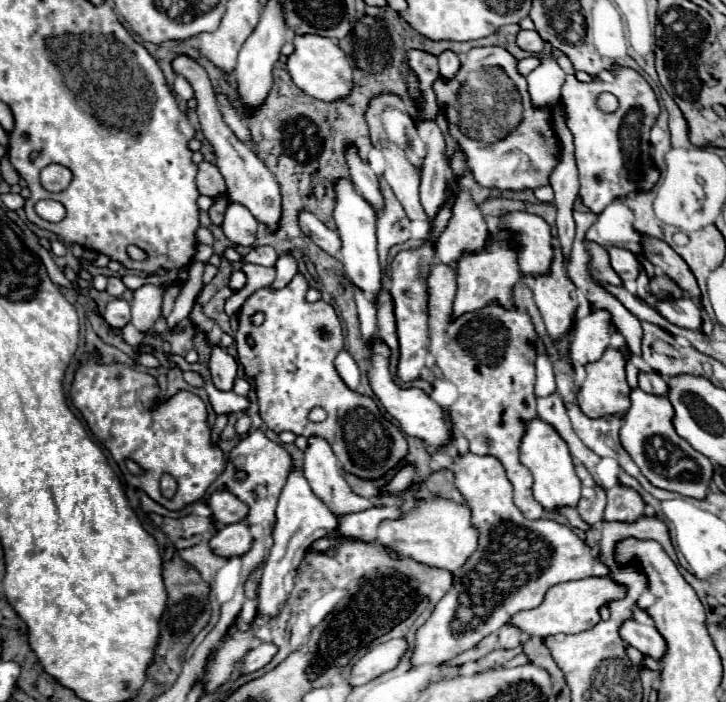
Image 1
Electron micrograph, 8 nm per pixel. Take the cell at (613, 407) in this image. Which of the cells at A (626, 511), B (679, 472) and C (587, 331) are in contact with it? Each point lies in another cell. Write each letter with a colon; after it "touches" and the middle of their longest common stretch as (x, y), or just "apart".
A: apart
B: touches (630, 402)
C: touches (598, 358)

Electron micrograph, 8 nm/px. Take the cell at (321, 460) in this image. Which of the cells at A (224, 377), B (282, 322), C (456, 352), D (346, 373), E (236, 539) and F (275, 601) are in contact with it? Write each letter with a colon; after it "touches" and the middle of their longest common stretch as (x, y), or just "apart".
A: apart
B: touches (330, 447)
C: apart
D: apart
E: apart
F: touches (314, 492)

